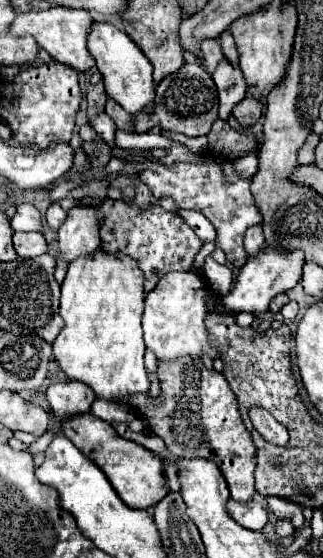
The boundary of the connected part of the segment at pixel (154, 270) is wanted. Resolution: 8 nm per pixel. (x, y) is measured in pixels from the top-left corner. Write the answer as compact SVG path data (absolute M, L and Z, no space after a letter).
M105 198L99 208L105 214L105 222L101 226L101 248L109 254L123 252L135 258L145 274L145 292L151 292L169 270L189 270L203 246L201 238L177 212L167 212L161 206L135 212L121 200Z

